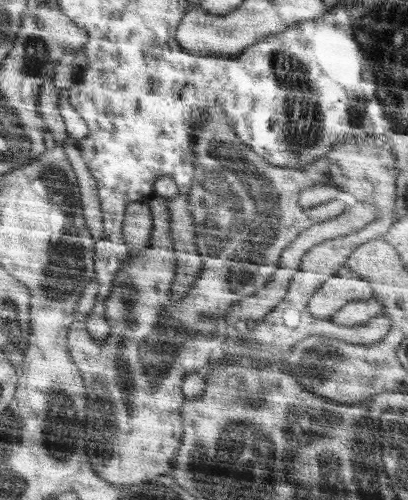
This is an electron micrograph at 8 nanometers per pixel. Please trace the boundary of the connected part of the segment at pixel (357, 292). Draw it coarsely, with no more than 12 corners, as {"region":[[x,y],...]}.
{"region":[[340,271],[312,294],[312,311],[332,317],[350,301],[372,298],[372,283]]}

